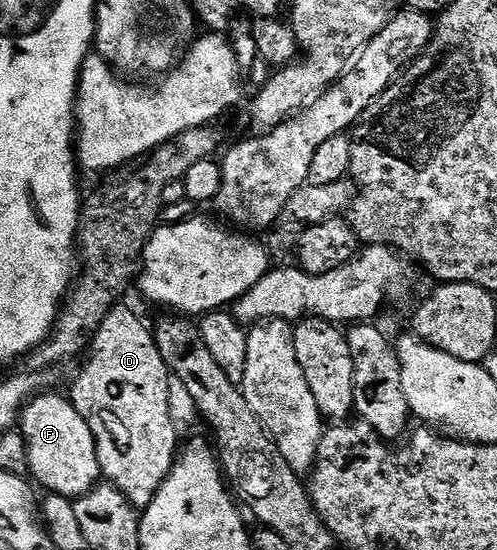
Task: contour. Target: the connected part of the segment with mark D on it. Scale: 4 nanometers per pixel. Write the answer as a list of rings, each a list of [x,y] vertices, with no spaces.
[[[114,305],[113,309],[107,311],[105,319],[93,331],[87,346],[88,353],[93,355],[82,364],[81,371],[73,382],[71,401],[89,425],[104,481],[116,486],[134,507],[144,508],[157,495],[157,487],[161,485],[178,449],[178,427],[169,415],[171,375],[163,364],[154,331],[145,327],[144,320],[135,311],[121,305]]]

